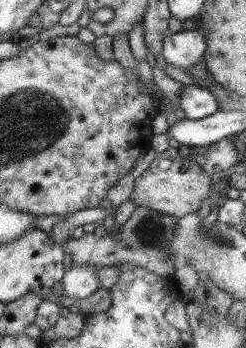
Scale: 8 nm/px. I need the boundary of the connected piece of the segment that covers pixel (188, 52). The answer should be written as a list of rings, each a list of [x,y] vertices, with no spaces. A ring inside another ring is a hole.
[[[184,29],[174,34],[168,33],[161,42],[161,55],[172,67],[186,71],[202,61],[204,39],[200,31]]]

